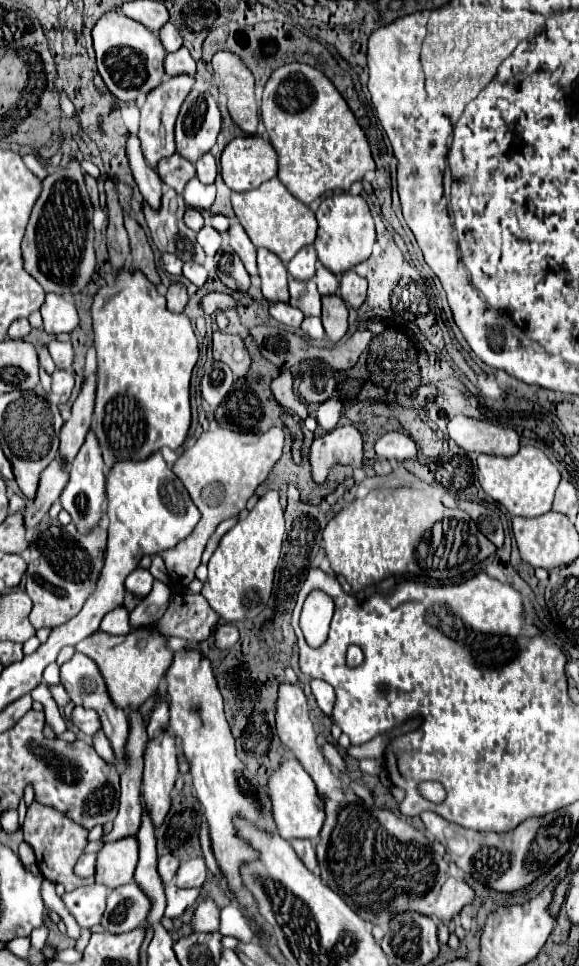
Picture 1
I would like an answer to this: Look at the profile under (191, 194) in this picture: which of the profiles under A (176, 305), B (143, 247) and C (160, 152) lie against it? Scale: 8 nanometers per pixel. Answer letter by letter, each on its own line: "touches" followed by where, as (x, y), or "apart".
A: apart
B: apart
C: apart

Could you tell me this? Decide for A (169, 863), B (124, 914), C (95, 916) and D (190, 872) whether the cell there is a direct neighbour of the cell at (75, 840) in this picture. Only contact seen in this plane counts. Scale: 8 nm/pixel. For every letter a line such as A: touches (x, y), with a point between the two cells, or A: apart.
A: apart
B: apart
C: touches (80, 886)
D: apart

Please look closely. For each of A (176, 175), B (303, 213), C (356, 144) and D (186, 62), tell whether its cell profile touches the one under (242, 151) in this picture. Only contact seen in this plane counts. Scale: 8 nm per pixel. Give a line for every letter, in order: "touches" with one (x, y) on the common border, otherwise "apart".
A: apart
B: touches (256, 187)
C: touches (275, 151)
D: apart

